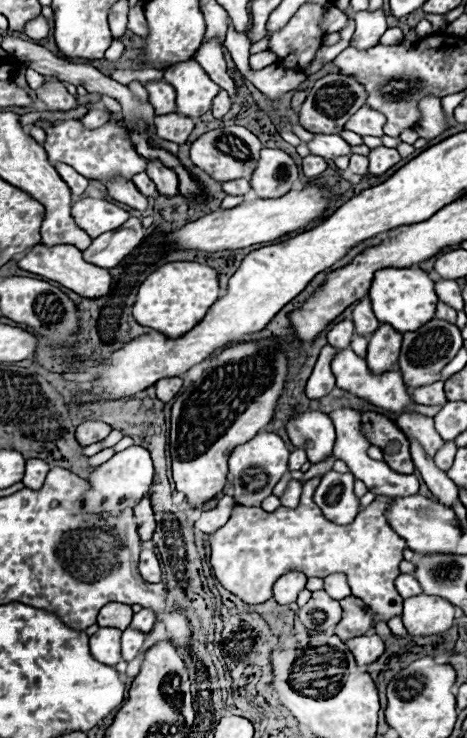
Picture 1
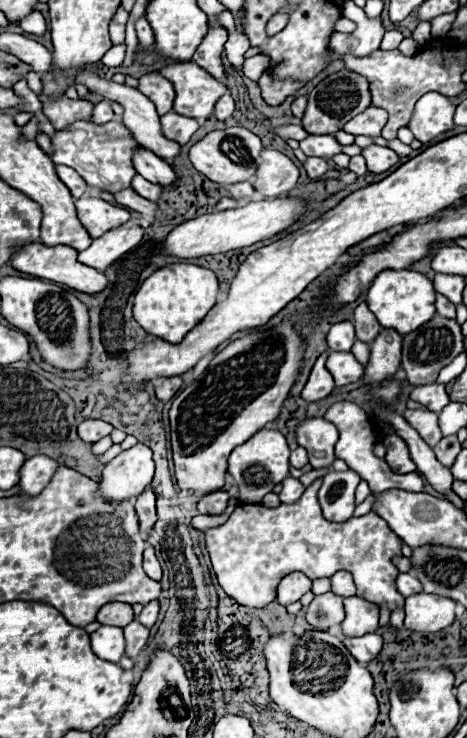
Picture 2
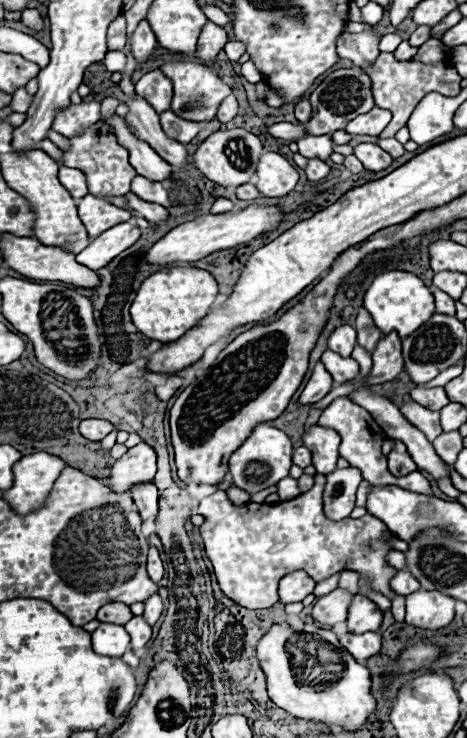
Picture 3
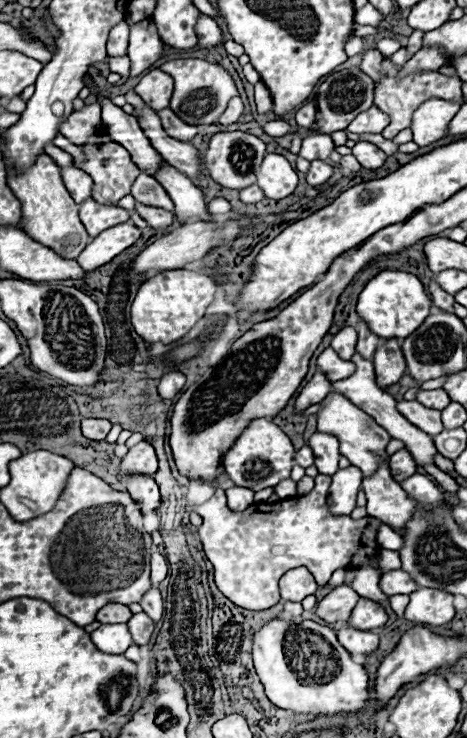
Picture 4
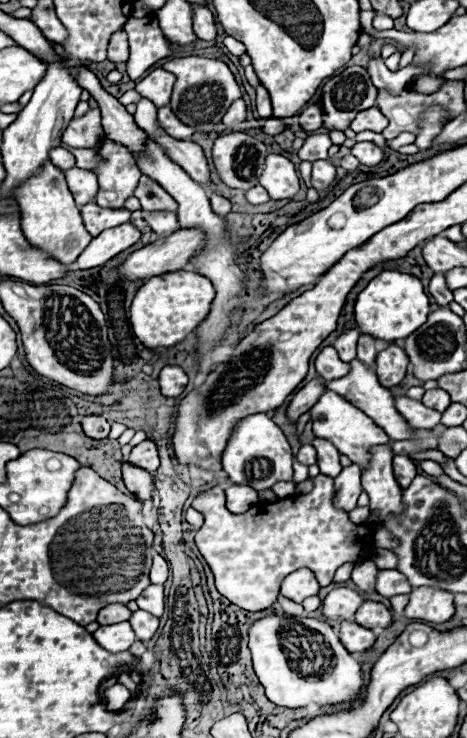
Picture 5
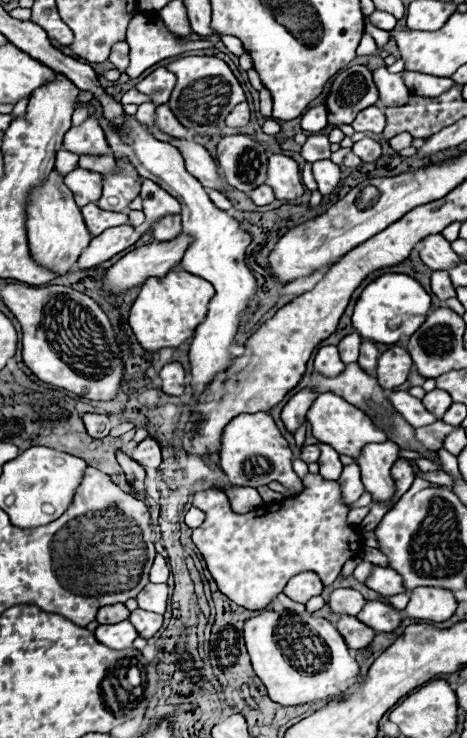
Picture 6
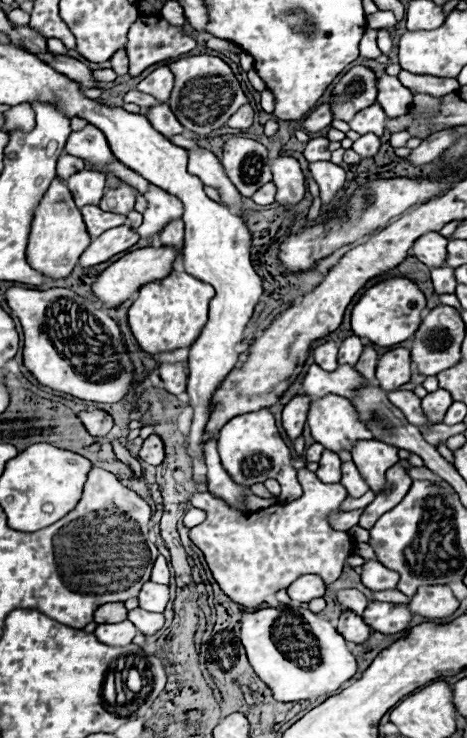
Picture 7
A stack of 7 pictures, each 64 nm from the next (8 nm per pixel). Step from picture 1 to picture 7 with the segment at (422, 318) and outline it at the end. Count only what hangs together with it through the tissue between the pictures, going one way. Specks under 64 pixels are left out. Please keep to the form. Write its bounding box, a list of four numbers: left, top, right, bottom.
[352,278,426,348]

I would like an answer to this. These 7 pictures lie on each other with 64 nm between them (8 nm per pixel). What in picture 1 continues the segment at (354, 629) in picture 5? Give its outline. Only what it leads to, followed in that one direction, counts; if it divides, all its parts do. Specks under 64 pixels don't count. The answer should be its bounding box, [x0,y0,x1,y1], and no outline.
[346,634,384,666]

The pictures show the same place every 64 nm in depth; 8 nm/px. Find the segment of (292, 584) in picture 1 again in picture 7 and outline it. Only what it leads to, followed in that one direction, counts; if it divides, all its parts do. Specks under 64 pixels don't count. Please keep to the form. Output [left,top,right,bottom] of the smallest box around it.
[288,574,326,602]

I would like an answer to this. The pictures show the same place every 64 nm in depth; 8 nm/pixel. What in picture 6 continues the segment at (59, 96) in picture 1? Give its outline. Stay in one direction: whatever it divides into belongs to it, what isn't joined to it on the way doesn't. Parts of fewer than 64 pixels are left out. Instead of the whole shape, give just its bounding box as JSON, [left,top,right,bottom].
[64,118,112,156]

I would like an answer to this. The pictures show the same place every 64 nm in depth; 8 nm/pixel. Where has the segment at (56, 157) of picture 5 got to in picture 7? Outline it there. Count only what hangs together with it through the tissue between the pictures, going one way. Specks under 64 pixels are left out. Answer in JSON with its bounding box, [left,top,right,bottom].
[58,154,84,180]

